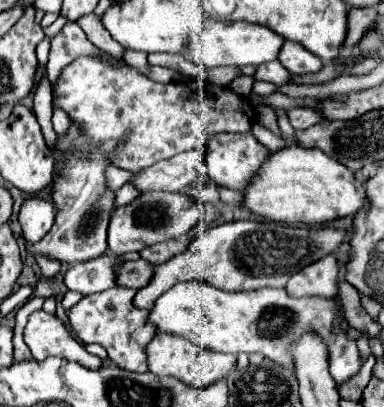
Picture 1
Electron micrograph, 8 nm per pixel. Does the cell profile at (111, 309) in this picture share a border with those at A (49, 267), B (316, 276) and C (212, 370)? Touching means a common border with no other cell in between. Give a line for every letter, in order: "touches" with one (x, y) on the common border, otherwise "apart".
A: apart
B: apart
C: touches (146, 347)

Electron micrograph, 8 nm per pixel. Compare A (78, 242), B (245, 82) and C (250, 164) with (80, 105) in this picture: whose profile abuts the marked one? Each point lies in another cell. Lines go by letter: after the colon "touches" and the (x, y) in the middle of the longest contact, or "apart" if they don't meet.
A: touches (100, 142)
B: touches (236, 94)
C: touches (231, 132)

